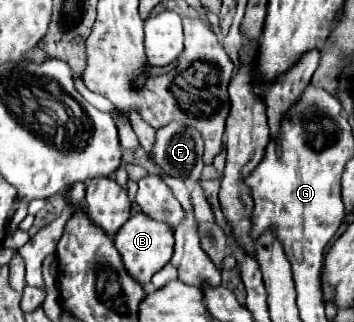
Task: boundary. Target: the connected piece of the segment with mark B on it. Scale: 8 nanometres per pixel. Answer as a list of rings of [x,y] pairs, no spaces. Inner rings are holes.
[[[134,214],[124,226],[122,230],[118,230],[118,234],[114,236],[114,244],[116,250],[122,256],[124,268],[126,272],[140,282],[142,286],[146,286],[150,282],[150,278],[170,262],[172,258],[172,246],[174,246],[174,230],[162,222],[154,222],[152,218],[146,218],[146,214]]]

